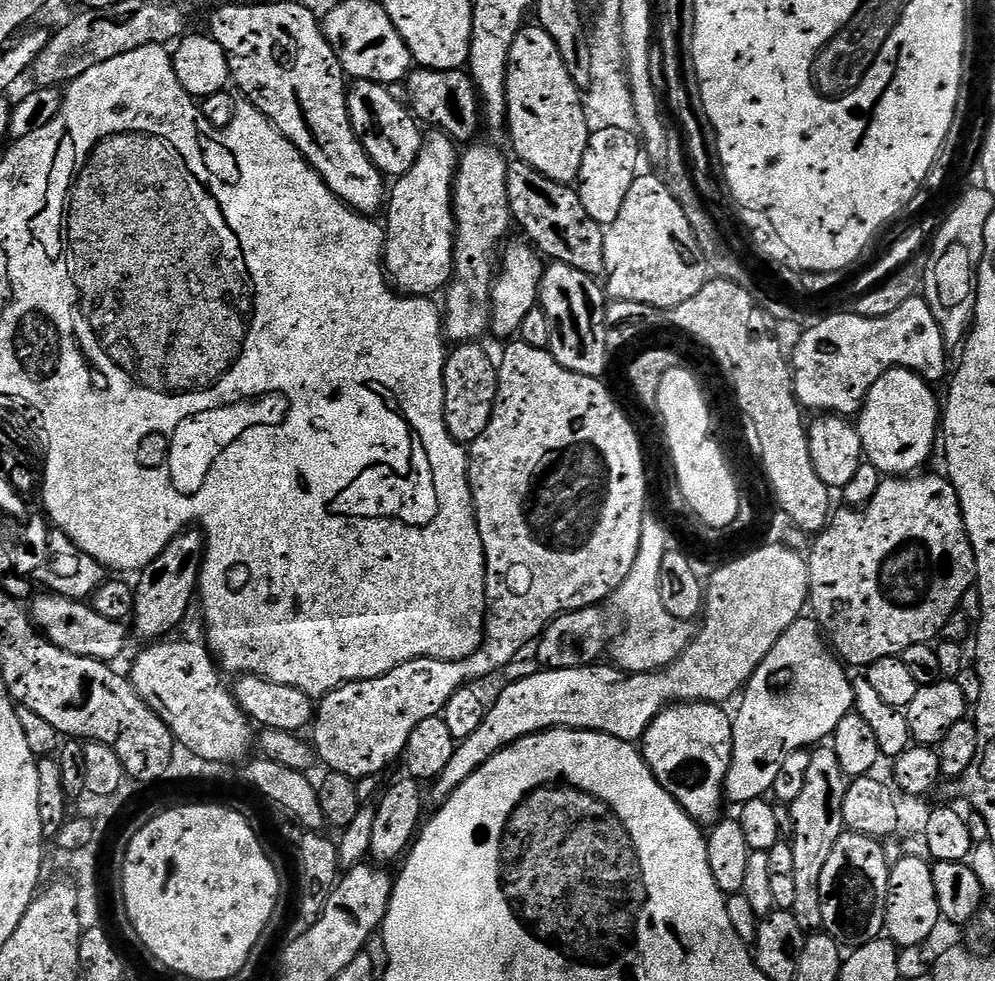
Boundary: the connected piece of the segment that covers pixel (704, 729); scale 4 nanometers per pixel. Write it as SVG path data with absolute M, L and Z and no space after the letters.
M693 702L691 704L669 704L650 722L644 731L642 751L644 761L650 766L654 778L686 810L691 820L701 826L711 826L721 819L726 793L724 783L732 765L732 722L733 717L724 713L719 704Z

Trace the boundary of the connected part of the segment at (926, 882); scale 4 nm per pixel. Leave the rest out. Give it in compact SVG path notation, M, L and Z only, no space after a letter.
M923 855L904 856L891 865L888 874L888 901L884 932L887 939L896 943L897 949L916 948L927 944L933 932L941 927L942 917L938 897L934 892L933 865Z

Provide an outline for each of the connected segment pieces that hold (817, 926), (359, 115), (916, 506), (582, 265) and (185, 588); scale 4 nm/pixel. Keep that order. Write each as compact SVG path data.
M831 746L813 747L811 754L802 794L798 794L790 805L793 818L790 843L794 850L794 906L791 912L806 934L819 933L824 927L820 889L822 870L834 846L838 846L838 838L846 831L842 804L846 802L846 790L850 783L842 770L842 762L838 762L838 754L834 754Z
M372 80L355 81L347 91L347 110L351 119L351 128L355 136L359 138L360 145L366 150L371 161L374 162L377 169L383 172L387 177L399 178L409 172L417 161L418 151L421 150L421 142L424 134L419 121L405 106L401 100L392 96L391 92L385 85L375 83Z
M909 474L903 478L881 479L878 486L878 494L874 494L874 498L870 498L870 502L864 505L863 508L844 506L841 507L841 512L840 509L833 511L828 525L813 539L816 541L812 544L812 553L807 553L808 598L811 615L826 633L835 655L845 665L861 664L861 666L867 666L878 662L882 658L890 658L891 656L903 657L904 652L910 650L910 646L932 644L943 633L946 622L950 622L950 618L956 612L961 611L960 603L966 594L966 590L970 590L976 584L974 546L968 537L966 522L958 502L958 494L954 490L954 486L943 475L924 475Z
M519 158L509 159L508 162L508 205L512 211L513 221L525 232L537 252L547 259L562 262L584 273L600 276L605 273L605 229L603 225L594 222L590 214L586 214L586 206L582 206L582 198L575 187L559 184L546 174L534 170L525 160Z
M185 530L168 543L161 556L154 558L154 562L150 562L139 573L140 581L135 581L134 584L136 601L130 624L135 635L137 632L144 642L159 641L177 631L186 608L197 595L200 565L204 562L205 551L206 541L203 531Z

